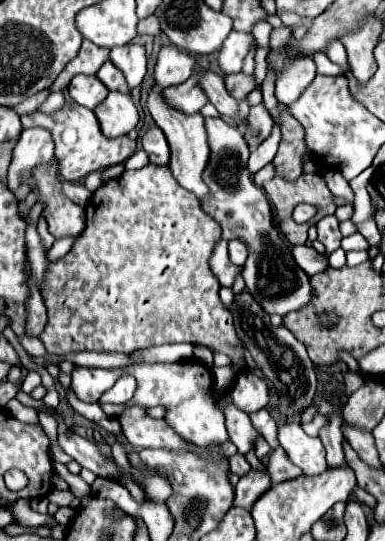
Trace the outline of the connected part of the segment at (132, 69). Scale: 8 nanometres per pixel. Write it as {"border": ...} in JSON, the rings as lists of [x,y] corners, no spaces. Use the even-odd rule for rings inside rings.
{"border":[[[120,45],[112,47],[110,61],[126,75],[130,89],[138,87],[146,75],[146,51],[142,45]]]}

